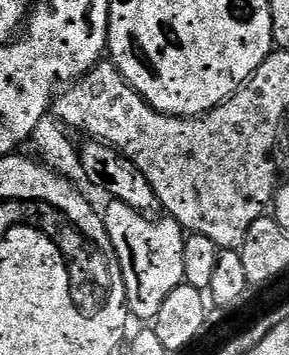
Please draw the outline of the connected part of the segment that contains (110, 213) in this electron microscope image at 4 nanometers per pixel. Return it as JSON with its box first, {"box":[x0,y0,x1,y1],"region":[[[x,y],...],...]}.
{"box":[102,200,186,320],"region":[[[112,200],[107,204],[109,206],[102,210],[104,225],[110,228],[112,242],[116,245],[117,251],[122,252],[127,261],[128,258],[132,261],[130,278],[134,288],[128,291],[131,317],[155,320],[162,304],[166,304],[166,296],[170,296],[174,288],[185,285],[183,250],[186,231],[171,217],[164,216],[159,220],[153,220],[121,202]]]}

